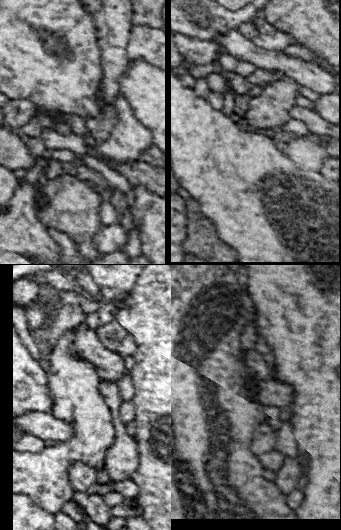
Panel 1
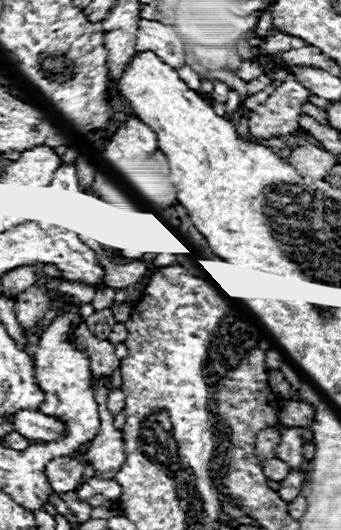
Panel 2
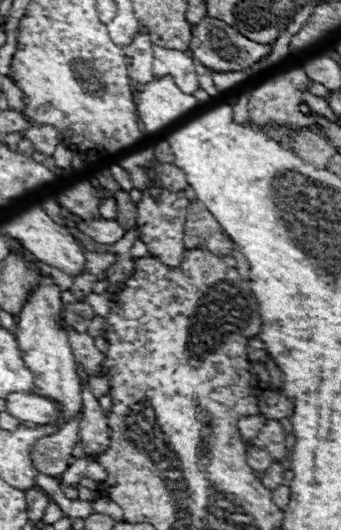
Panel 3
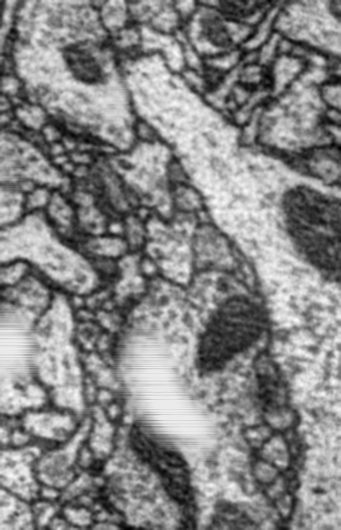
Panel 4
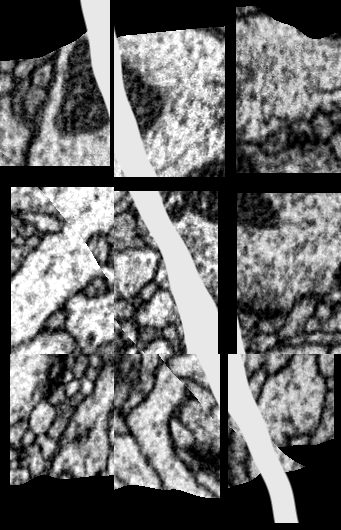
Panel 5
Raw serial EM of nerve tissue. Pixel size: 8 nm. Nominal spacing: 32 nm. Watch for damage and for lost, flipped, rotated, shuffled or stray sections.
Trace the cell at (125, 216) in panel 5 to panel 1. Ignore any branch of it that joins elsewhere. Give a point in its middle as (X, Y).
(202, 241)

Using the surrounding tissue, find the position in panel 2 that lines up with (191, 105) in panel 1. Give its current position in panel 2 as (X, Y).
(194, 110)

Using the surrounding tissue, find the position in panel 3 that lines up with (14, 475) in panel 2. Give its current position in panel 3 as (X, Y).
(4, 455)

